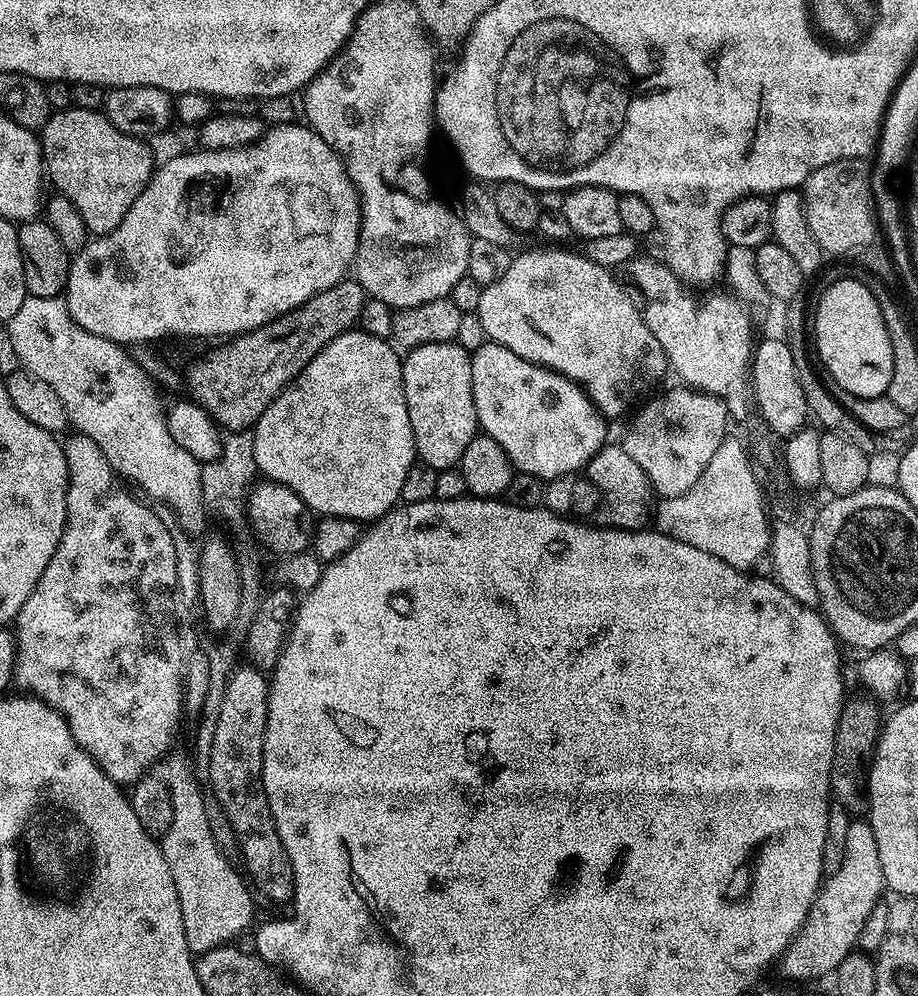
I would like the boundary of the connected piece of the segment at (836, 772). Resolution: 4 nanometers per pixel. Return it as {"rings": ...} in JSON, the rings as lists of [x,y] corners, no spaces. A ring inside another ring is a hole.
{"rings":[[[849,697],[840,711],[838,726],[835,730],[834,758],[831,759],[831,795],[839,807],[847,809],[854,816],[867,811],[868,769],[876,744],[880,739],[882,715],[873,697]]]}

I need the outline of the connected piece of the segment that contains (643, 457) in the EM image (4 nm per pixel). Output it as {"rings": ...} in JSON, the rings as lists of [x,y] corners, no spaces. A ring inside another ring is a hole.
{"rings":[[[676,386],[666,394],[652,400],[645,401],[645,406],[631,422],[622,446],[634,458],[652,484],[653,491],[662,498],[677,497],[694,486],[694,482],[701,477],[702,470],[709,464],[718,446],[727,439],[726,428],[730,423],[728,410],[721,400],[706,392],[699,392],[687,386]]]}

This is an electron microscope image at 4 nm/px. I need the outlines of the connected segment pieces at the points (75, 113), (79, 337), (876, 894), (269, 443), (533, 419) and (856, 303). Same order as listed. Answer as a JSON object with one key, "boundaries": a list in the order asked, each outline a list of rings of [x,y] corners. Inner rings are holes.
{"boundaries":[[[[62,108],[53,111],[39,129],[40,153],[44,155],[46,180],[59,195],[74,202],[74,210],[82,214],[93,237],[105,236],[122,218],[134,198],[150,182],[154,171],[152,152],[139,136],[122,134],[114,122],[104,117],[103,111]]],[[[25,296],[22,306],[18,306],[18,314],[14,314],[6,329],[20,360],[19,367],[34,374],[34,378],[42,378],[46,386],[52,387],[54,394],[58,394],[62,401],[62,406],[66,406],[71,427],[79,435],[98,442],[98,450],[106,454],[117,476],[125,481],[133,480],[145,497],[153,496],[154,499],[169,504],[176,511],[181,526],[190,535],[198,535],[204,528],[204,512],[206,513],[200,477],[201,461],[196,460],[194,454],[182,450],[182,446],[178,446],[178,442],[170,438],[167,421],[162,417],[162,412],[156,409],[158,388],[128,357],[127,351],[106,338],[98,338],[98,334],[90,334],[90,330],[82,330],[82,326],[74,322],[67,303],[60,296]]],[[[853,819],[848,825],[842,866],[821,883],[820,890],[816,893],[814,902],[808,911],[807,922],[800,927],[800,933],[783,954],[782,965],[784,964],[785,974],[792,980],[798,980],[824,976],[827,972],[828,975],[835,973],[842,958],[849,956],[856,948],[858,934],[863,924],[866,923],[866,918],[870,918],[870,910],[874,910],[874,906],[881,903],[883,896],[880,895],[883,892],[886,892],[886,885],[882,874],[882,862],[878,862],[878,841],[874,839],[874,830],[868,825],[867,819]]],[[[363,330],[344,332],[341,336],[333,338],[297,374],[295,380],[275,396],[270,402],[270,406],[266,406],[262,418],[258,418],[258,422],[251,429],[253,458],[256,460],[259,475],[272,480],[276,484],[281,484],[290,490],[294,490],[294,494],[298,494],[298,498],[302,498],[302,502],[307,508],[313,513],[320,512],[316,514],[324,518],[341,516],[342,518],[350,518],[361,522],[375,522],[387,512],[392,511],[393,508],[401,503],[402,482],[406,478],[406,473],[410,471],[410,466],[417,463],[418,460],[416,443],[414,442],[414,430],[410,426],[410,410],[406,410],[406,394],[404,393],[404,383],[402,382],[403,369],[401,353],[388,340],[371,336]]],[[[485,342],[479,349],[471,353],[471,357],[476,423],[482,429],[483,435],[494,438],[494,442],[498,442],[498,446],[502,446],[502,450],[506,450],[506,454],[510,458],[510,462],[516,472],[534,474],[538,479],[547,482],[559,476],[572,476],[576,474],[579,468],[580,471],[587,469],[588,463],[592,461],[596,451],[604,447],[609,436],[607,430],[604,429],[604,424],[606,424],[605,417],[597,412],[596,407],[592,405],[591,400],[588,398],[588,393],[584,391],[581,385],[577,384],[574,380],[568,380],[565,376],[561,376],[559,372],[551,372],[549,368],[542,368],[539,364],[530,362],[526,358],[518,358],[518,354],[514,354],[514,350],[506,350],[506,346],[502,346],[501,344]]],[[[863,279],[836,280],[820,298],[815,301],[817,312],[814,315],[816,321],[816,344],[814,340],[814,352],[824,363],[824,372],[834,378],[842,390],[850,390],[858,398],[878,398],[887,393],[890,386],[890,374],[894,374],[894,350],[890,342],[890,334],[886,330],[886,322],[882,318],[882,310],[865,286]]]]}

